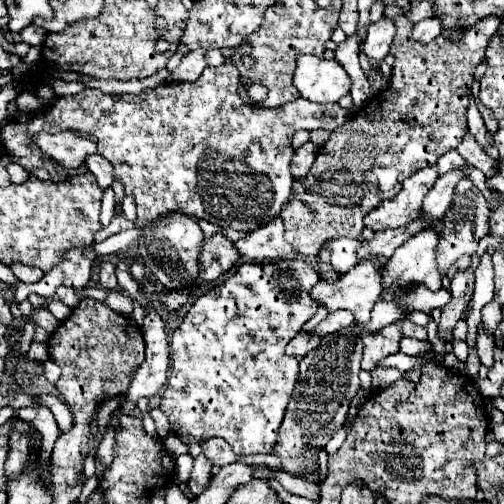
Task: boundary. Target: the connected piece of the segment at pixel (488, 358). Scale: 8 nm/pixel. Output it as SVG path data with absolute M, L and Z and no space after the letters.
M480 326L480 330L478 330L478 340L476 340L476 350L478 350L478 356L480 356L480 360L482 360L482 364L484 364L486 368L492 368L492 364L494 364L492 348L494 348L494 338Z

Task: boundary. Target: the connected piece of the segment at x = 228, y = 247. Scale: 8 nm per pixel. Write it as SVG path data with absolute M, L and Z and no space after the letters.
M214 234L210 238L204 238L204 248L198 258L200 276L194 286L214 282L220 274L228 272L238 260L240 260L240 254L234 248L234 242L228 240L224 234Z

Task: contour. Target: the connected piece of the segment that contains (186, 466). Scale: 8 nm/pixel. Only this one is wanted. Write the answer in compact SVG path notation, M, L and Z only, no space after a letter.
M182 454L182 456L176 458L176 472L174 472L174 476L176 476L178 482L186 484L186 478L190 476L192 464L194 464L194 458L190 454Z

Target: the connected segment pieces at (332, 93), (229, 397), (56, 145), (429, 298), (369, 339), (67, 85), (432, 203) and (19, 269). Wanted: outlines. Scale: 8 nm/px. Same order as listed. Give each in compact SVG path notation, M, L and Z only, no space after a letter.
M300 56L294 70L294 86L300 96L326 104L338 102L350 92L350 78L336 60L324 60L318 56Z
M284 260L284 262L272 262L272 264L242 264L236 268L236 272L220 286L212 288L210 292L206 292L204 296L200 296L188 310L186 318L182 320L182 324L174 330L172 342L170 342L170 354L172 354L172 368L168 374L168 384L166 384L166 392L160 400L160 410L168 416L172 432L184 442L184 444L194 444L194 442L204 442L208 438L224 438L234 454L238 456L252 456L252 454L270 454L274 444L276 444L276 436L278 436L278 428L282 424L288 400L294 392L294 386L298 382L298 360L296 358L288 358L284 354L284 346L298 334L298 330L302 328L304 322L308 322L314 314L316 314L316 306L312 306L312 300L308 300L308 290L318 282L318 274L314 272L314 268L304 262L304 260Z
M42 130L32 136L32 142L44 154L48 154L58 164L62 164L64 168L70 168L70 170L76 170L78 166L82 166L82 162L88 154L96 154L96 142L90 142L76 132L50 134L50 132Z
M412 286L412 290L404 290L404 294L396 294L396 302L400 308L412 312L412 310L422 310L422 312L432 312L434 308L442 308L450 298L450 290L440 288L438 292L428 290L426 286Z
M402 320L396 322L396 326L386 326L384 330L380 330L380 334L364 334L362 370L372 370L380 360L398 352L398 340L402 338L400 326Z
M56 80L56 82L52 84L52 88L54 88L56 96L62 98L62 96L70 96L70 94L82 92L86 86L84 86L82 82L64 82L64 80Z
M458 170L458 172L448 172L446 176L440 176L436 180L436 184L428 192L428 198L424 198L422 208L420 208L420 220L426 222L424 228L434 230L436 222L440 222L444 218L444 212L452 202L452 190L454 190L456 182L460 182L462 178L464 178L464 174L462 174L462 170Z
M12 266L14 274L22 280L22 282L38 282L44 272L40 268L28 268L28 266Z

